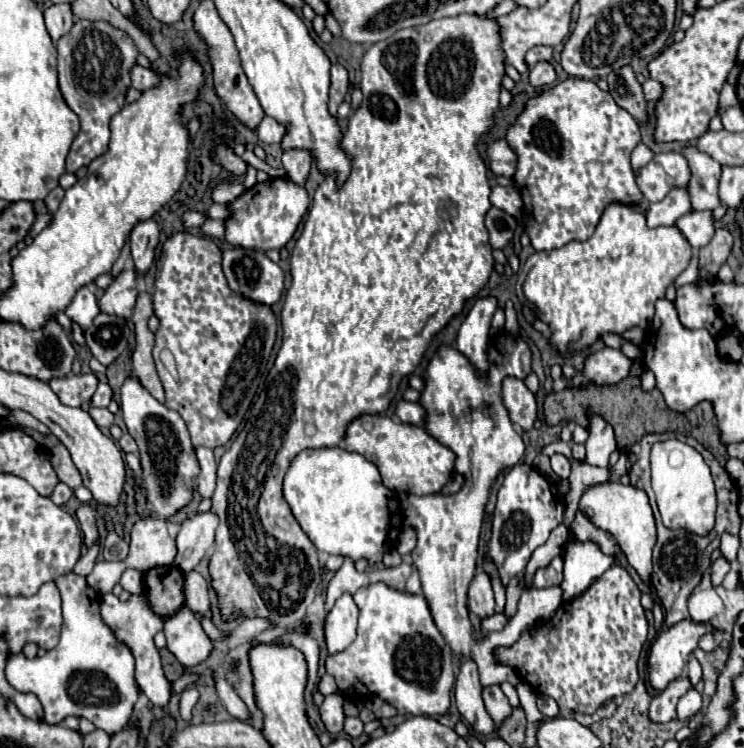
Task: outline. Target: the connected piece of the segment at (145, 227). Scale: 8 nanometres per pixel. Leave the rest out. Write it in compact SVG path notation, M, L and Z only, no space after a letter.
M155 220L139 222L131 232L131 256L135 260L137 276L145 276L155 260L155 248L159 244L159 226Z

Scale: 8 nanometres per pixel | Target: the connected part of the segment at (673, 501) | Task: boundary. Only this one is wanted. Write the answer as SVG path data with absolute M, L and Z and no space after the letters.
M679 440L657 442L651 450L651 480L657 496L657 506L663 524L671 530L687 530L697 536L707 536L715 526L717 498L715 486L703 456Z

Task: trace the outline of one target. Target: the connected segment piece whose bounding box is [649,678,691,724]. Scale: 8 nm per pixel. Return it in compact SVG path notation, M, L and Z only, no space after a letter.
M677 678L675 682L669 684L669 688L665 688L661 694L657 694L651 700L651 708L649 708L649 720L657 722L657 724L665 724L669 720L675 718L675 706L677 700L691 688L687 678Z

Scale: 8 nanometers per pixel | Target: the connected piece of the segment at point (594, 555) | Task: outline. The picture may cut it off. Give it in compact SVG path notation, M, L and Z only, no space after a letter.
M571 540L565 546L565 568L563 568L563 600L571 600L579 594L583 594L589 584L591 578L597 578L605 572L605 568L613 566L613 558L603 554L599 544L593 540Z

